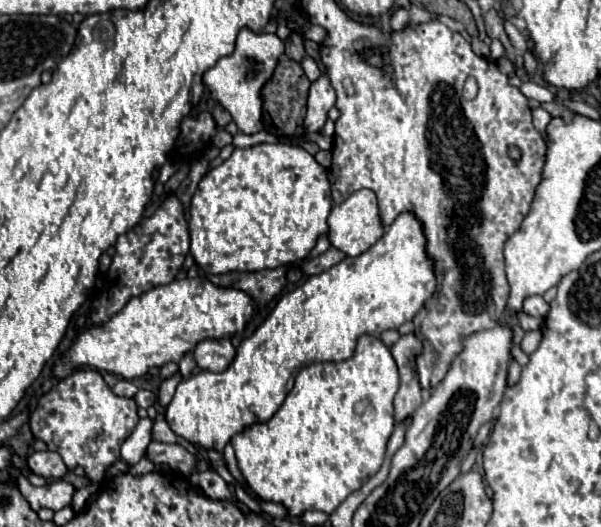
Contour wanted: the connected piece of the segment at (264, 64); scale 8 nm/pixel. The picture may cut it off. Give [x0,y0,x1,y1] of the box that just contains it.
[204,29,284,133]

